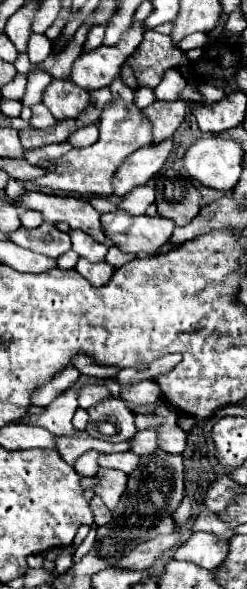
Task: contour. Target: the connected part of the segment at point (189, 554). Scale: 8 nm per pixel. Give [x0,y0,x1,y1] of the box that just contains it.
[173,532,229,570]

